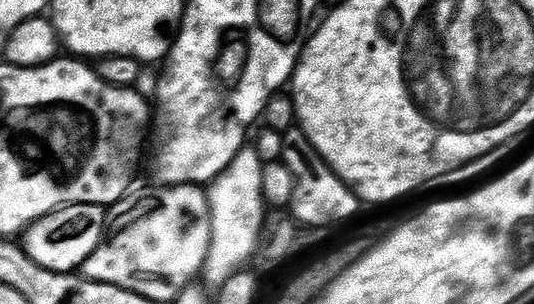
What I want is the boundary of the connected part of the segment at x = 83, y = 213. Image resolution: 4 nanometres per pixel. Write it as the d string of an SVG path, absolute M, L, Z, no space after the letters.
M70 205L68 209L43 217L26 232L25 248L27 254L41 267L51 269L55 273L69 273L78 270L85 263L85 259L89 259L89 255L93 255L95 250L103 244L105 240L103 228L107 225L107 213L108 210L102 205Z

